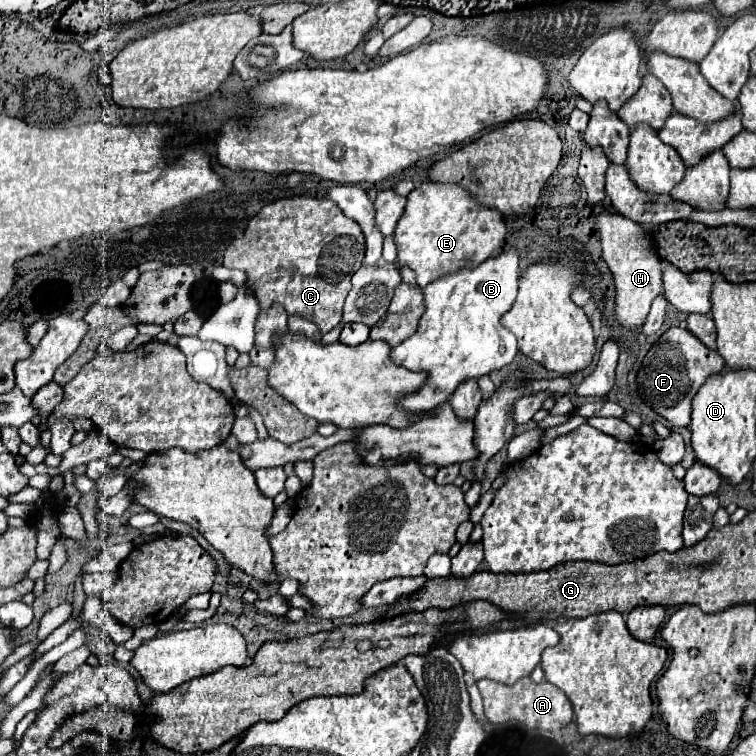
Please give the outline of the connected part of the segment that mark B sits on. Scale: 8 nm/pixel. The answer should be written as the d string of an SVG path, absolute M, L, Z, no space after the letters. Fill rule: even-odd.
M506 248L474 268L460 268L452 274L444 274L424 288L426 310L418 322L416 334L392 348L390 354L398 366L428 372L426 386L402 402L406 410L432 410L440 402L446 402L460 382L490 374L514 360L518 352L516 336L500 324L500 316L508 312L516 300L518 270L518 250Z

